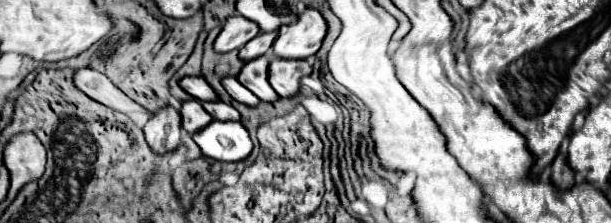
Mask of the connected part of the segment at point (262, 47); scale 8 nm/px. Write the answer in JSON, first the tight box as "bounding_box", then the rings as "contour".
{"bounding_box":[238,32,278,62],"contour":[[[264,32],[264,34],[256,34],[256,36],[246,44],[246,46],[240,48],[238,58],[240,58],[242,62],[248,62],[248,60],[254,60],[254,58],[266,54],[266,52],[270,50],[270,46],[272,46],[272,42],[274,42],[276,36],[278,36],[278,32]]]}

